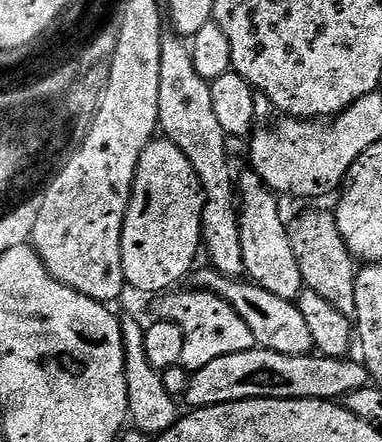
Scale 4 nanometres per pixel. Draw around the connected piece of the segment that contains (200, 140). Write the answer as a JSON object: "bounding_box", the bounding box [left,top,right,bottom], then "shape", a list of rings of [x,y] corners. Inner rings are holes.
{"bounding_box":[159,33,245,277],"shape":[[[176,33],[161,36],[161,64],[159,65],[159,131],[164,138],[171,140],[191,161],[191,169],[199,177],[205,190],[205,208],[201,222],[201,237],[204,254],[209,254],[212,270],[241,277],[245,275],[243,245],[241,244],[241,220],[239,218],[239,187],[235,182],[235,171],[229,168],[229,147],[223,125],[215,118],[215,108],[211,105],[210,80],[199,77],[190,44]]]}

